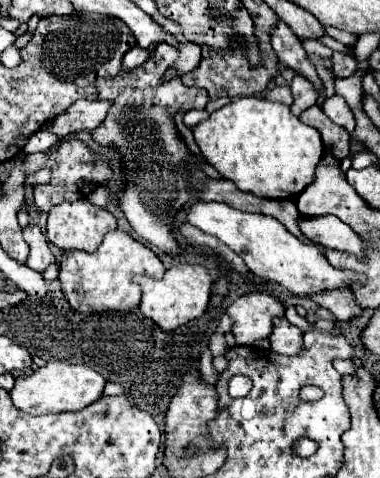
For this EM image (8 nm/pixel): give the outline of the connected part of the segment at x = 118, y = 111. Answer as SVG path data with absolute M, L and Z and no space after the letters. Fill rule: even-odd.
M164 16L158 18L160 24L164 24L164 28L168 28L168 32L172 32L180 42L182 46L180 48L172 48L170 44L158 44L156 50L152 52L152 56L136 70L132 72L120 72L116 78L112 80L98 80L96 82L96 88L100 92L100 100L112 100L112 108L106 116L106 120L94 130L94 140L100 142L100 144L114 144L118 146L118 152L120 152L120 158L122 158L122 164L126 168L126 178L128 178L128 184L126 184L126 190L124 194L118 196L118 202L130 222L130 226L150 244L154 244L158 250L162 252L168 252L168 254L178 254L178 244L170 232L170 224L172 224L172 218L174 214L190 200L190 194L188 194L188 166L186 166L186 144L182 142L180 136L176 136L176 126L174 126L174 110L192 110L192 108L204 108L206 102L208 102L208 92L204 88L188 88L184 86L181 81L180 71L192 71L199 66L201 60L201 48L192 44L192 42L186 42L184 36L180 36L180 30L176 28L176 24L172 24L170 20L164 20ZM168 68L174 68L177 71L175 78L170 82L160 82L162 80L162 74L168 70Z

